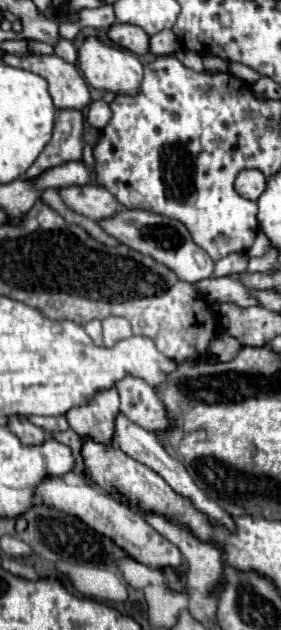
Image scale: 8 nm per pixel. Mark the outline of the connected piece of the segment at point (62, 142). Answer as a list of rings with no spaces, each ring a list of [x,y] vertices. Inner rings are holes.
[[[59,110],[53,126],[53,136],[33,162],[33,166],[25,172],[23,180],[33,182],[43,172],[63,166],[67,162],[83,162],[83,148],[95,146],[101,140],[101,130],[87,124],[81,110]]]

